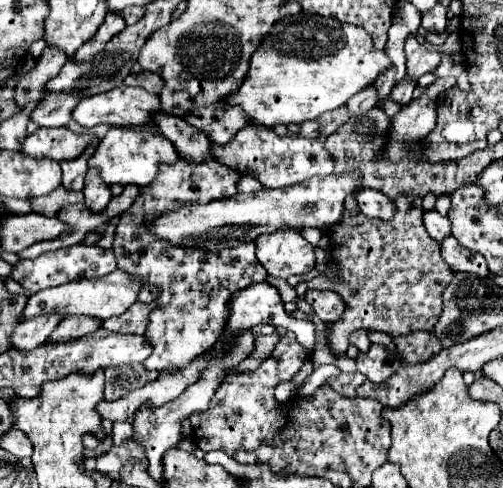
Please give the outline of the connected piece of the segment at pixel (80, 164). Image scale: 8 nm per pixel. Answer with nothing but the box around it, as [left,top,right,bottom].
[59,149,95,191]

